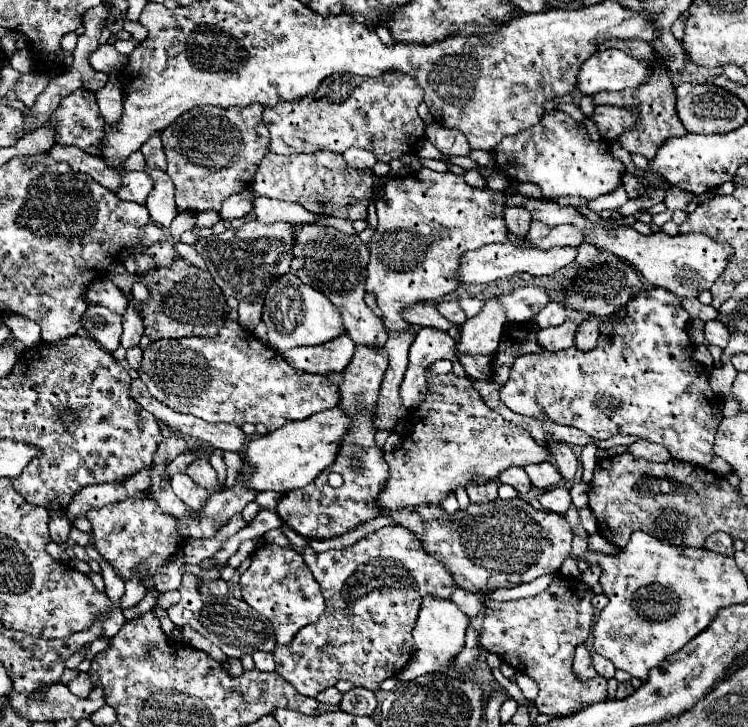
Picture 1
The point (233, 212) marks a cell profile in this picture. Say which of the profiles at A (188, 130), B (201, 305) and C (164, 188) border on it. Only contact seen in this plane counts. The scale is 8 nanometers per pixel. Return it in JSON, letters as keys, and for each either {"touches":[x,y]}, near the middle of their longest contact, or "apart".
{"A":{"touches":[232,195]},"B":"apart","C":"apart"}

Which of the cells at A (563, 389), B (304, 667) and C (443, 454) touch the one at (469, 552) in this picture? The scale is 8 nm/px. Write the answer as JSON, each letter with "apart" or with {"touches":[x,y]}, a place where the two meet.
{"A":"apart","B":{"touches":[429,552]},"C":{"touches":[415,506]}}

